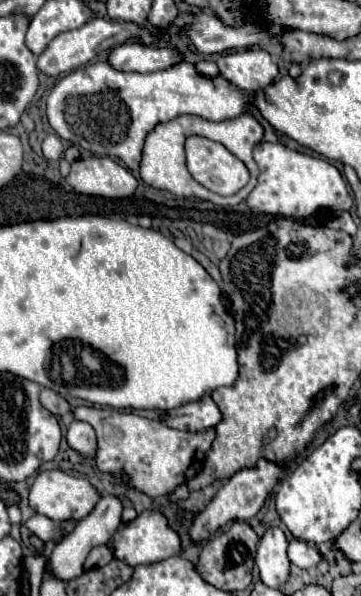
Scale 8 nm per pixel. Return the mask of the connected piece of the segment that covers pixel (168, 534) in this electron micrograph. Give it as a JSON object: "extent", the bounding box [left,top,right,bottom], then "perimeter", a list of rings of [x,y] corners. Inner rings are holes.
{"extent":[110,511,182,567],"perimeter":[[[144,511],[142,515],[138,515],[132,523],[122,523],[118,531],[114,533],[114,537],[110,539],[110,545],[114,547],[114,557],[122,559],[124,563],[130,563],[132,567],[156,563],[158,559],[180,555],[180,549],[182,549],[182,541],[178,533],[174,533],[168,527],[166,517],[160,513],[150,513],[150,511]]]}

